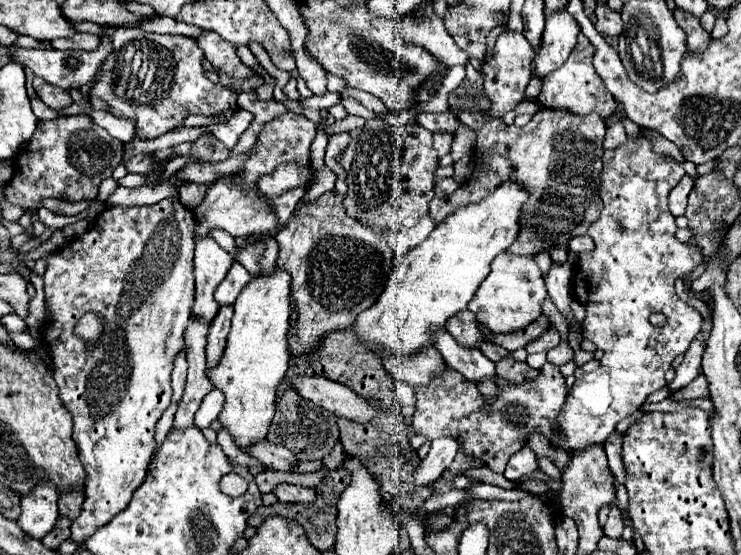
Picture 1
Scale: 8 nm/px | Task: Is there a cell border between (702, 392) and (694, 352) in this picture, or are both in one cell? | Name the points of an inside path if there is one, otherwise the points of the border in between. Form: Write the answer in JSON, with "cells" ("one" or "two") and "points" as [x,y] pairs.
{"cells":"two","points":[[670,395],[675,394],[676,392],[679,392],[680,390],[686,388],[686,386],[688,386],[690,382],[693,382],[701,374]]}

